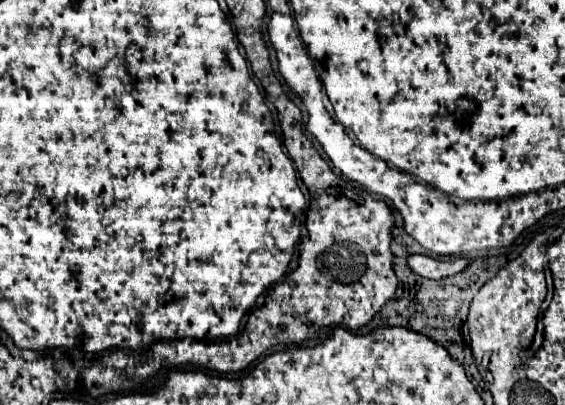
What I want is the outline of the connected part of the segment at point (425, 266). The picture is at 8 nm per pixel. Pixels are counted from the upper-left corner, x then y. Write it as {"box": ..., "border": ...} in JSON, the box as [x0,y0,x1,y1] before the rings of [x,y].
{"box":[408,255,468,279],"border":[[[410,255],[408,267],[426,279],[444,279],[456,275],[468,267],[468,259],[454,259],[454,261],[438,261],[428,255]]]}

